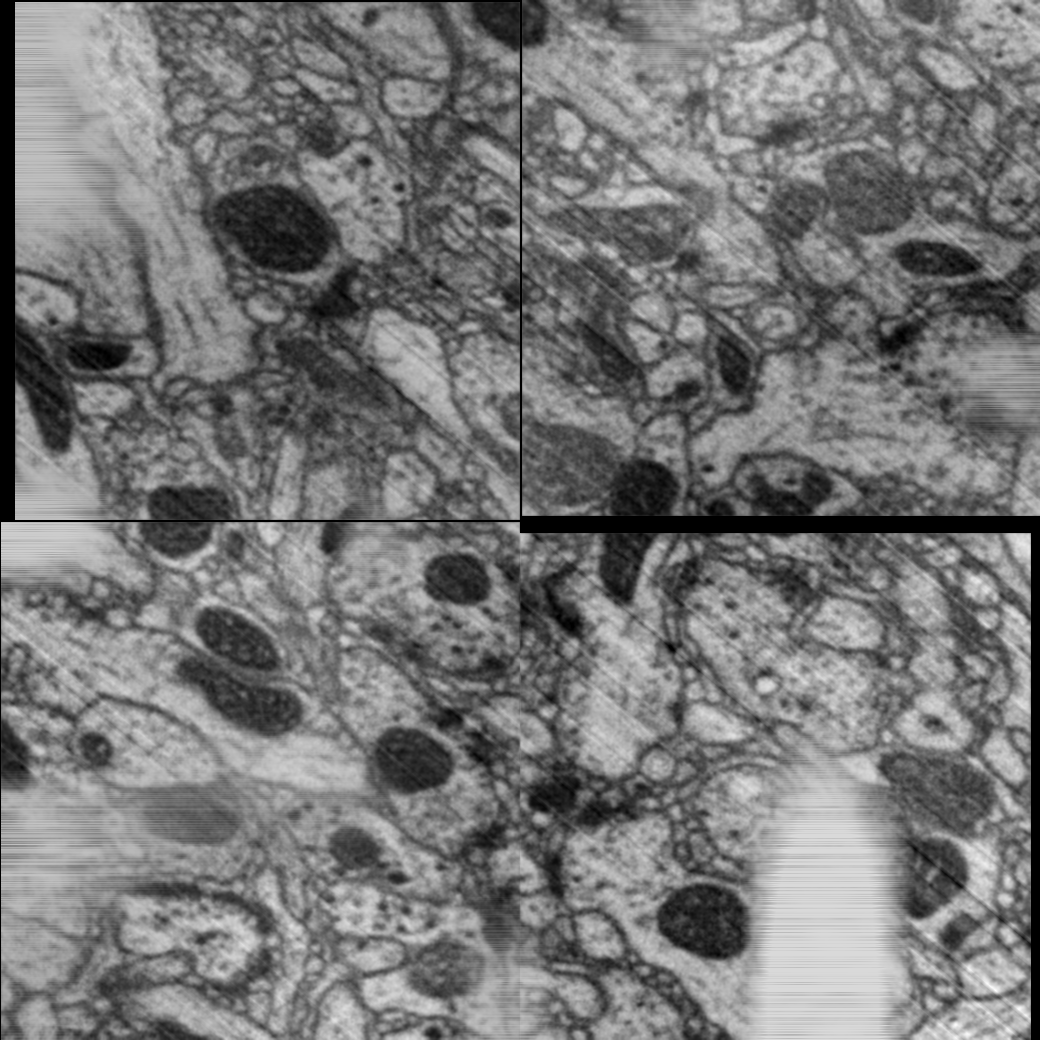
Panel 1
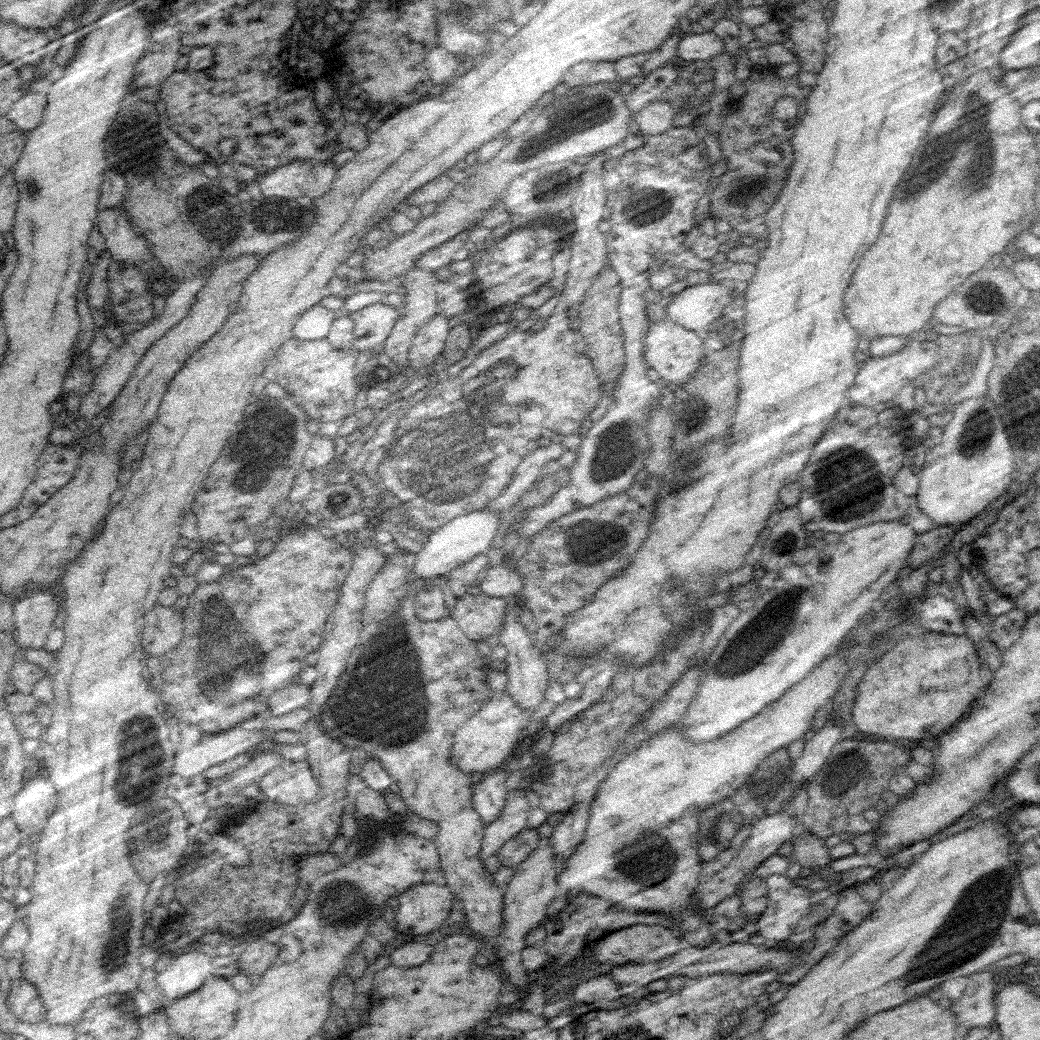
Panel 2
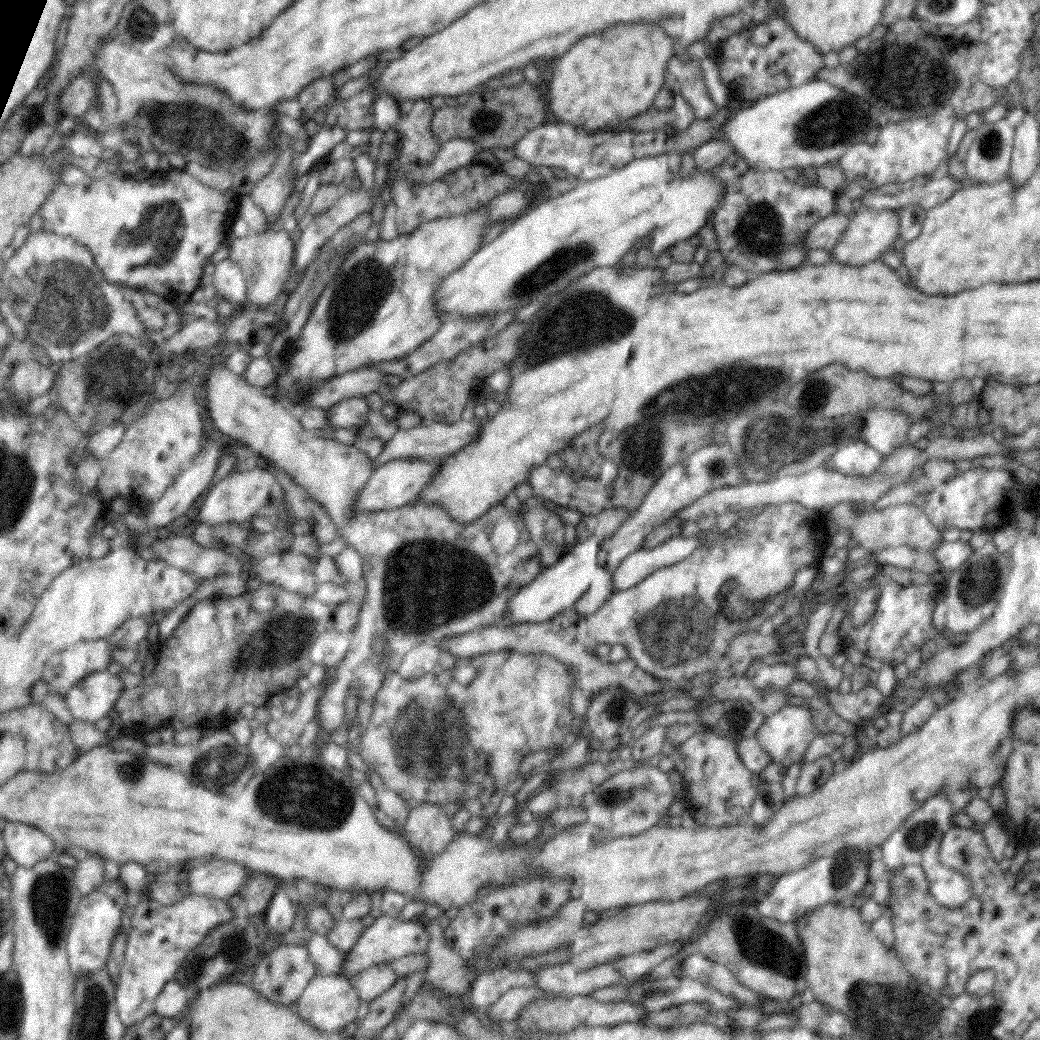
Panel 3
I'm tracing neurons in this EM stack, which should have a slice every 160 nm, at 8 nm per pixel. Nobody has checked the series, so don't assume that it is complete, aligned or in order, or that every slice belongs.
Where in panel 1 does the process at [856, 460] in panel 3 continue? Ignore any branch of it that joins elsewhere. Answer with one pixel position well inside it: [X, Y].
[285, 501]

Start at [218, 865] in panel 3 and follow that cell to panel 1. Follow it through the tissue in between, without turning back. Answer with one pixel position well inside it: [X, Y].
[997, 750]

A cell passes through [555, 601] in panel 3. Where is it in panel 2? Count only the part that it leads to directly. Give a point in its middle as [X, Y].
[455, 543]

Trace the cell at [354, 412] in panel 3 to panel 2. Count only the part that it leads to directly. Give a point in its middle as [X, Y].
[517, 849]

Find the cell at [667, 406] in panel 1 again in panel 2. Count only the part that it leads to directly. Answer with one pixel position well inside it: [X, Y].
[325, 382]

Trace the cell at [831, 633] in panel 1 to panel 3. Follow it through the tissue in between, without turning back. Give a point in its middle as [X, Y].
[429, 828]

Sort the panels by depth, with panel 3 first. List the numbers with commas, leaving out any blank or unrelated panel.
3, 2, 1

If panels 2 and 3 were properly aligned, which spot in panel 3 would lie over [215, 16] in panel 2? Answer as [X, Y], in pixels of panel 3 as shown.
[1032, 971]

